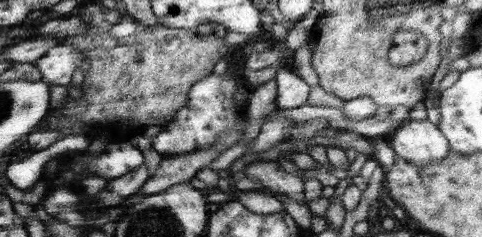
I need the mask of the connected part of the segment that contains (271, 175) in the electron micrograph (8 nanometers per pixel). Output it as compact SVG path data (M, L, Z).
M252 160L246 166L244 174L248 178L260 180L262 186L267 190L279 192L309 207L310 201L304 197L304 181L300 177L286 172L278 160Z

